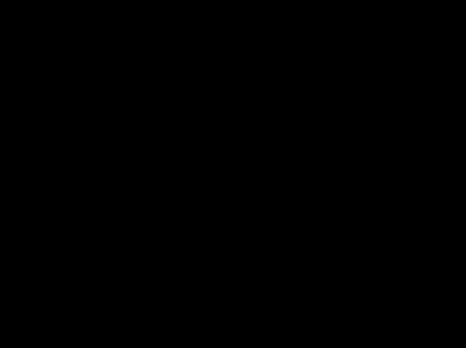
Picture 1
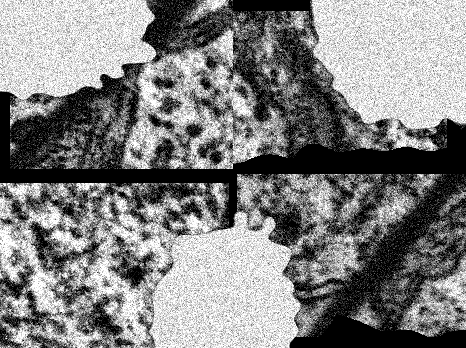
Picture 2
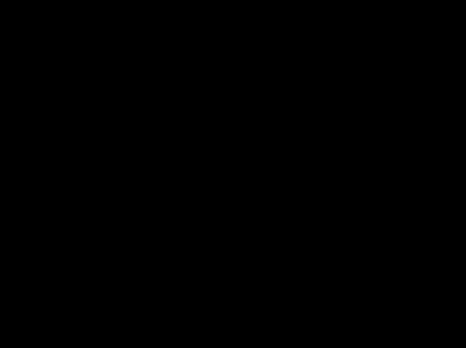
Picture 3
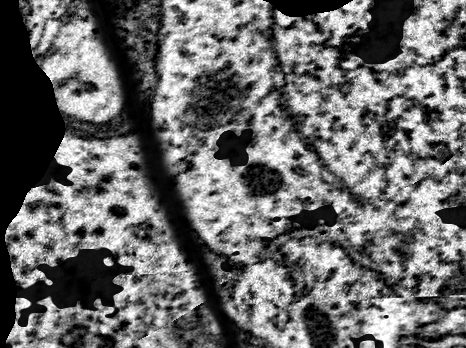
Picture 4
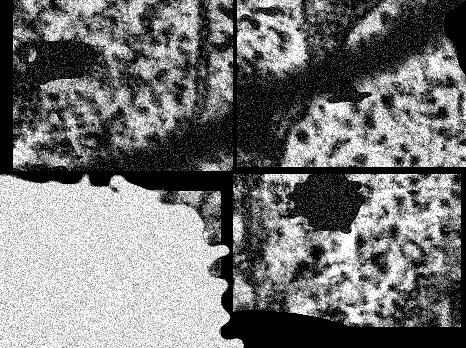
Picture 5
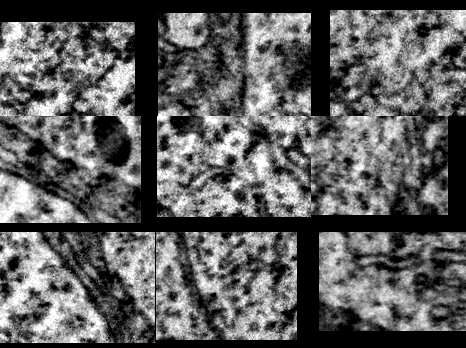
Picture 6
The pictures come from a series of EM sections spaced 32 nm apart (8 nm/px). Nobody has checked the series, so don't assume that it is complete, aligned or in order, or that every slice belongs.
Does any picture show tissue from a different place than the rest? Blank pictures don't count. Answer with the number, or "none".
none

